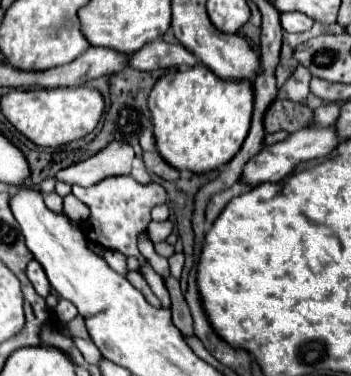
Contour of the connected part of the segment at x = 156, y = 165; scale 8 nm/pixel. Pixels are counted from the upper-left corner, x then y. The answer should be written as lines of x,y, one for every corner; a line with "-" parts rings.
144,152
144,154
142,154
142,160
144,160
144,166
146,166
148,172
152,172
152,174
164,178
164,180
174,182
174,180
178,180
178,176
180,176
180,172
174,170
172,166
168,166
168,164
160,158
158,152

